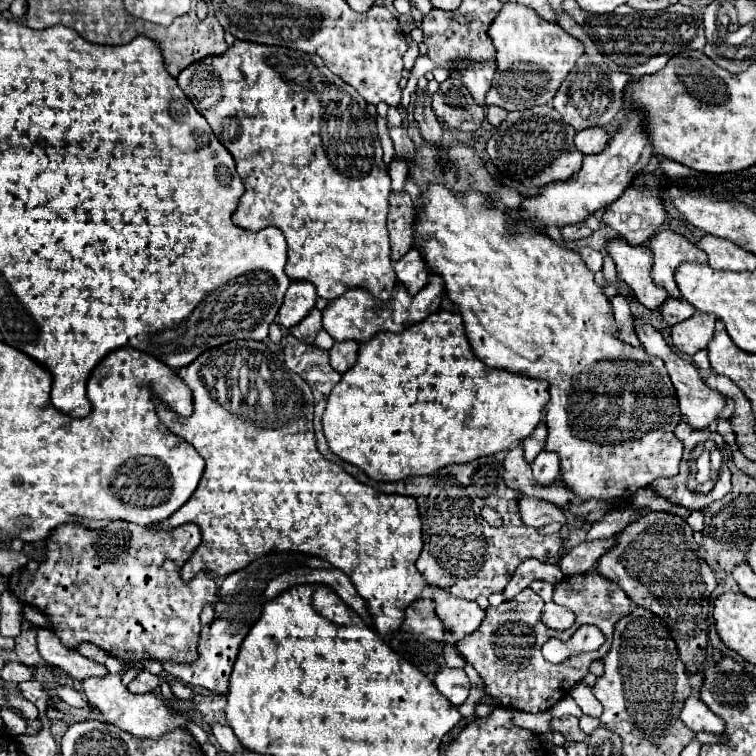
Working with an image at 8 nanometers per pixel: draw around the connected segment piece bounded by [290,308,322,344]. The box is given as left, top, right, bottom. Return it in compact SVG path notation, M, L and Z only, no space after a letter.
M314 308L300 324L296 324L294 328L290 328L290 334L294 334L298 340L312 344L316 334L322 330L322 312L318 308Z

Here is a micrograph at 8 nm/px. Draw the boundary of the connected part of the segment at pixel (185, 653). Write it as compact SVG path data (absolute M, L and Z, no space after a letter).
M110 522L106 528L88 530L80 524L64 524L52 532L48 546L48 558L38 564L36 570L18 570L8 580L8 590L20 598L22 604L36 606L56 626L56 636L68 648L76 648L82 642L96 644L106 654L120 658L126 664L142 660L192 664L198 658L198 634L200 612L204 606L214 604L216 584L206 574L198 574L192 582L182 582L180 568L200 546L200 528L196 524L184 524L174 530L146 530L130 522Z

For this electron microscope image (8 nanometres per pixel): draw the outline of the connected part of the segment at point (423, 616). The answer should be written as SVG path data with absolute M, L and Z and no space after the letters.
M424 598L424 600L416 600L412 606L408 606L402 630L410 632L410 634L422 634L436 642L442 642L444 626L442 626L440 618L434 614L434 600Z

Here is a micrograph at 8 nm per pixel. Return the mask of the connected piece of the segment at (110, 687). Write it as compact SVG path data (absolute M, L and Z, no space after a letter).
M124 665L118 674L106 674L102 678L88 678L82 681L82 692L88 702L98 708L104 716L104 722L118 726L124 732L130 732L140 738L156 738L160 734L166 734L168 730L184 728L184 724L190 720L182 712L172 712L168 704L164 704L156 694L146 694L146 696L136 696L128 692L128 688L122 684L122 675L129 669Z

